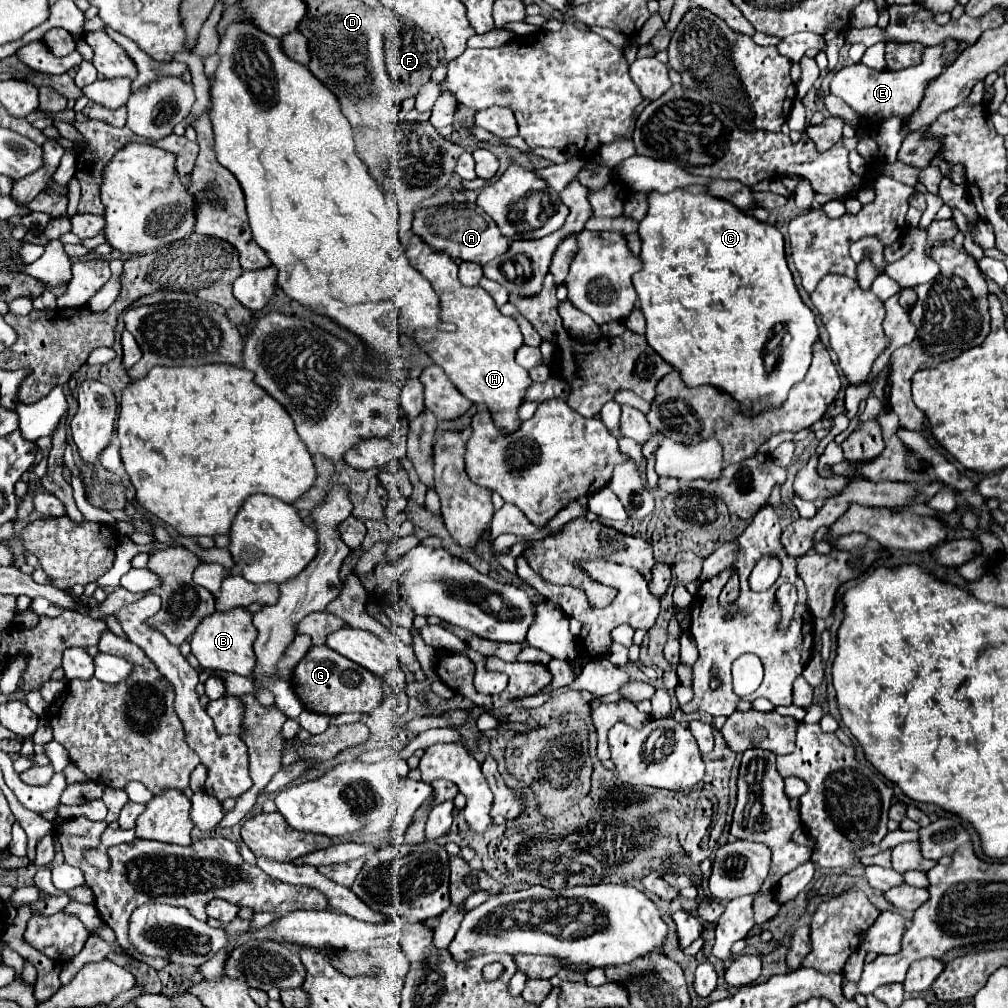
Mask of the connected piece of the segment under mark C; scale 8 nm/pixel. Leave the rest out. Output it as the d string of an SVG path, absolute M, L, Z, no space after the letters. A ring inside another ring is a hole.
M699 184L683 186L683 188L677 188L677 190L667 192L667 194L647 192L647 202L649 202L649 212L641 220L641 228L637 230L637 234L641 236L641 262L643 262L643 266L633 276L633 282L635 282L633 286L639 294L641 310L643 310L645 320L647 320L645 338L647 338L649 346L657 354L661 354L661 358L665 362L669 362L675 370L681 372L681 378L685 380L687 386L713 384L719 390L731 394L737 402L741 402L741 410L745 414L757 414L765 408L779 406L787 398L791 386L805 378L805 374L809 370L809 364L811 364L811 346L813 346L815 338L819 338L817 324L815 324L815 314L803 304L803 300L801 300L801 296L795 288L793 274L787 266L781 232L775 226L767 224L767 222L759 222L757 218L751 218L749 214L735 208L731 202L711 196L705 190L705 186L699 186Z

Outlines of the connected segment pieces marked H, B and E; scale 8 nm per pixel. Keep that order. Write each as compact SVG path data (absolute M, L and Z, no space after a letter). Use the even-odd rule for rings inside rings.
M405 184L397 186L395 198L399 208L399 236L403 246L409 252L409 262L415 270L419 270L435 288L439 296L439 310L443 324L455 324L453 332L439 330L433 342L423 342L423 350L431 356L431 360L445 370L449 380L457 386L457 390L467 396L475 404L483 404L493 412L493 418L499 428L507 432L519 426L517 408L523 400L525 390L531 386L531 378L525 368L515 362L515 350L523 344L523 334L513 318L507 318L499 312L493 298L481 286L463 286L457 278L457 264L445 254L435 252L427 242L423 242L417 234L411 232L413 214L419 204L433 196L431 188L421 188L423 192L413 200L405 196Z
M235 606L227 612L215 610L213 614L205 616L191 636L191 652L199 660L199 664L207 670L225 670L241 676L251 676L257 664L257 658L253 652L257 630L251 618L253 614L243 606Z
M932 46L923 54L923 62L917 66L909 66L905 70L873 70L865 64L851 64L841 68L831 80L831 94L839 96L857 116L861 116L867 124L875 126L881 120L891 116L901 116L907 120L921 104L925 88L929 82L943 72L941 66L941 46Z

